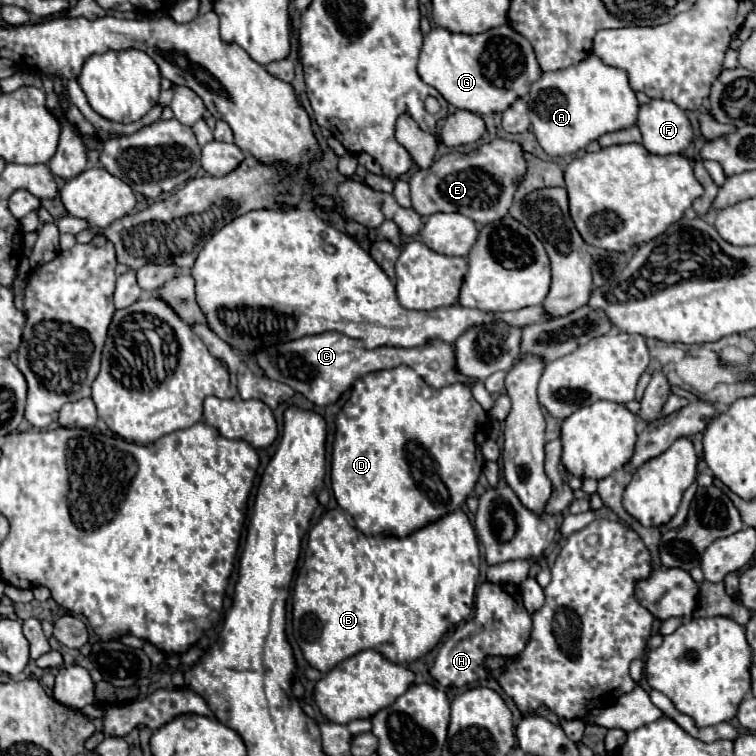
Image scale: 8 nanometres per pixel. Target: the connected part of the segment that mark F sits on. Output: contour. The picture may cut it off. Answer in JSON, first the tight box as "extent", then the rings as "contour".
{"extent":[637,100,693,154],"contour":[[[651,100],[639,108],[637,126],[643,134],[643,146],[651,154],[683,154],[693,140],[687,114],[669,100]]]}

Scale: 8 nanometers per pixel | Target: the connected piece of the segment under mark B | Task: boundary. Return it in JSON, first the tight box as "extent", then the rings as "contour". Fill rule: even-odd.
{"extent":[293,508,479,674],"contour":[[[341,508],[325,512],[309,532],[307,562],[297,572],[293,590],[293,636],[303,658],[323,674],[361,650],[375,650],[393,664],[403,660],[411,664],[435,648],[451,626],[469,616],[479,580],[479,562],[479,542],[463,510],[455,510],[407,538],[365,536],[347,524]]]}

